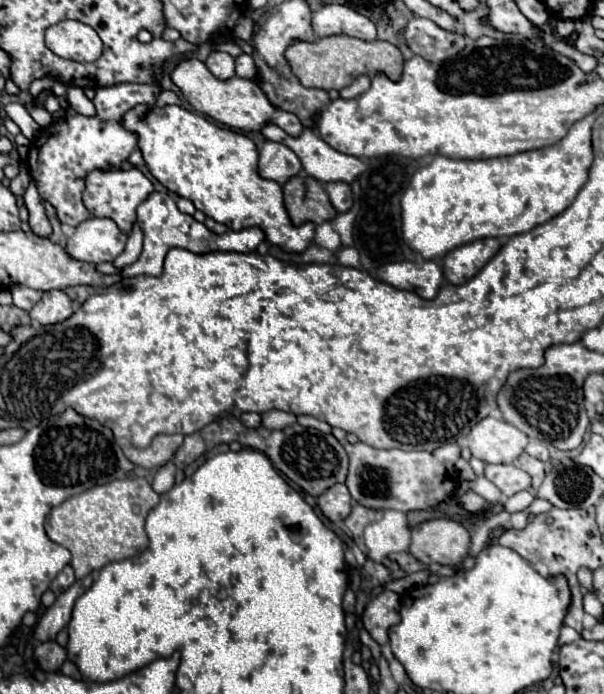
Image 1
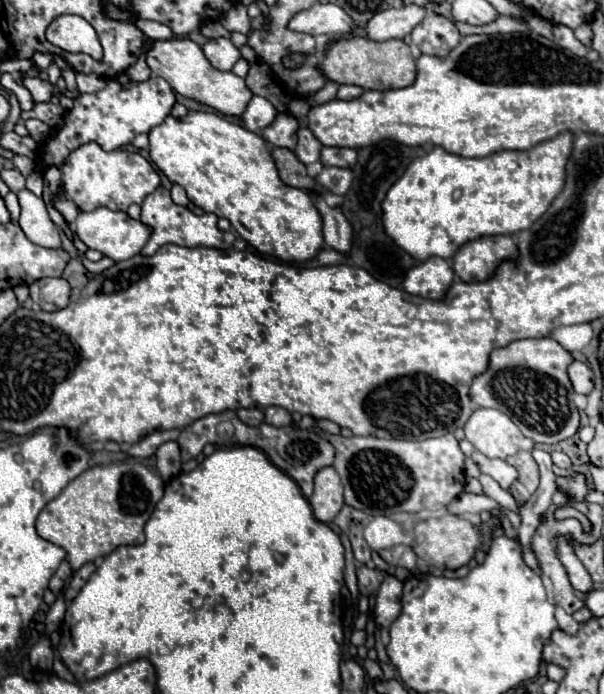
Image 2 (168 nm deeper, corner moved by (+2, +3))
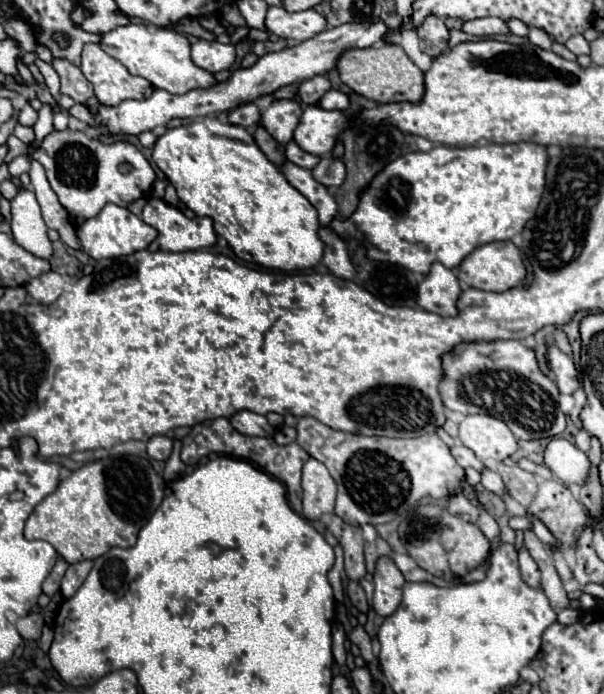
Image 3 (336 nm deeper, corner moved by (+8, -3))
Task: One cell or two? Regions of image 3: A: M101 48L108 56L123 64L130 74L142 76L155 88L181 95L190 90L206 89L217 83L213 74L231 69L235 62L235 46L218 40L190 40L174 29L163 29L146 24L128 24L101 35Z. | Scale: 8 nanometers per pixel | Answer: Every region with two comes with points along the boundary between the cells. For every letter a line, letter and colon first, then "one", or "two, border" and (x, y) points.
A: two, border (192, 40), (190, 43), (191, 59), (212, 75)

